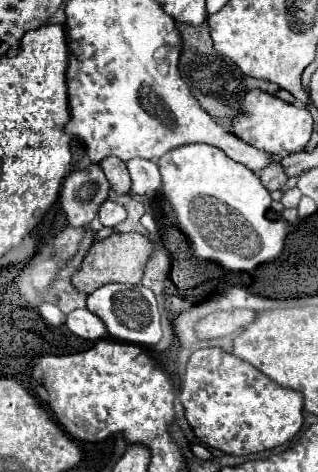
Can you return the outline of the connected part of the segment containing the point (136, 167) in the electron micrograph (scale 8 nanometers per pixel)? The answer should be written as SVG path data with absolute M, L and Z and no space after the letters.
M133 158L127 162L133 186L131 186L131 194L149 194L155 192L161 186L161 174L159 174L159 166L151 160L141 160L141 158Z

